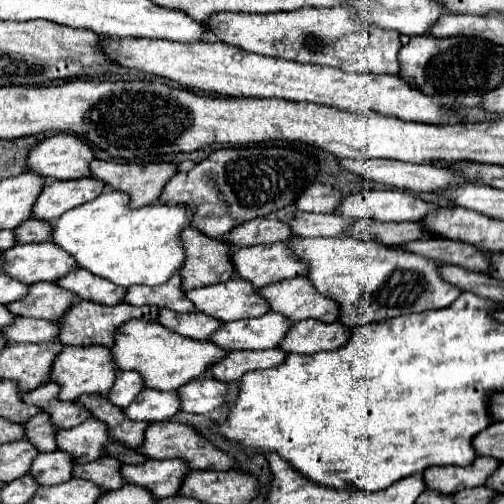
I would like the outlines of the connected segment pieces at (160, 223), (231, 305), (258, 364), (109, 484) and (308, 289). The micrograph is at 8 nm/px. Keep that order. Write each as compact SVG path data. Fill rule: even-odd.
M105 190L95 200L67 210L53 224L53 242L75 256L79 268L107 278L119 286L167 282L183 268L181 230L191 224L193 210L181 204L153 204L143 208L129 206L129 194Z
M233 278L207 288L189 290L187 298L195 304L195 310L215 316L223 322L255 318L267 314L267 302L259 298L255 286L243 282L243 278Z
M269 348L269 350L235 350L229 352L229 356L215 366L211 366L211 374L217 380L223 382L239 382L243 374L261 370L261 368L271 368L283 364L287 358L285 350L279 348Z
M103 456L99 460L95 460L95 462L77 464L73 468L73 476L91 480L97 486L101 486L103 490L119 490L123 486L123 478L119 478L119 468L121 466L123 464L117 458Z
M307 276L263 286L259 288L259 294L267 298L273 312L281 312L293 322L309 318L335 322L339 318L339 304L323 294L317 294Z

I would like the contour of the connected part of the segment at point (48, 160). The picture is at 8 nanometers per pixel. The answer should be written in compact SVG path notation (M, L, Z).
M71 134L49 136L39 142L29 158L29 170L45 178L57 180L73 180L73 178L89 178L91 162L95 160L95 152L89 144Z

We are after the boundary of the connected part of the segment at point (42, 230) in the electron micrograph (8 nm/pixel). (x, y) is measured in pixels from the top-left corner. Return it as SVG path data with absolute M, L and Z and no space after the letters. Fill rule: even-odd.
M31 218L23 222L23 226L15 228L15 236L19 244L27 242L45 242L51 238L51 222L39 222L37 218Z

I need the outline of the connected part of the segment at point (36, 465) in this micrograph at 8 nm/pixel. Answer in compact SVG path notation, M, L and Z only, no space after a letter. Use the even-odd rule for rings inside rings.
M57 450L57 452L49 452L49 454L39 454L33 460L29 474L43 486L63 484L63 482L71 480L73 466L75 466L75 462L71 462L71 458L67 458L67 454L63 454L63 450Z

